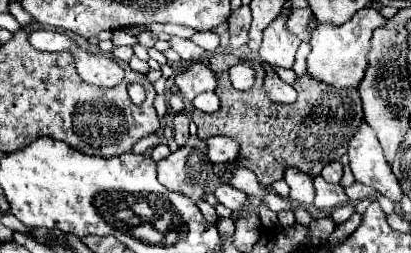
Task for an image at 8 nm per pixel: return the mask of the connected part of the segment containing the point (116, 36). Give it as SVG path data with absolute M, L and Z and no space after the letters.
M118 29L118 31L114 31L114 33L112 33L112 43L118 47L118 45L136 45L138 41L136 41L136 37L134 37L134 35L128 35L126 31Z

